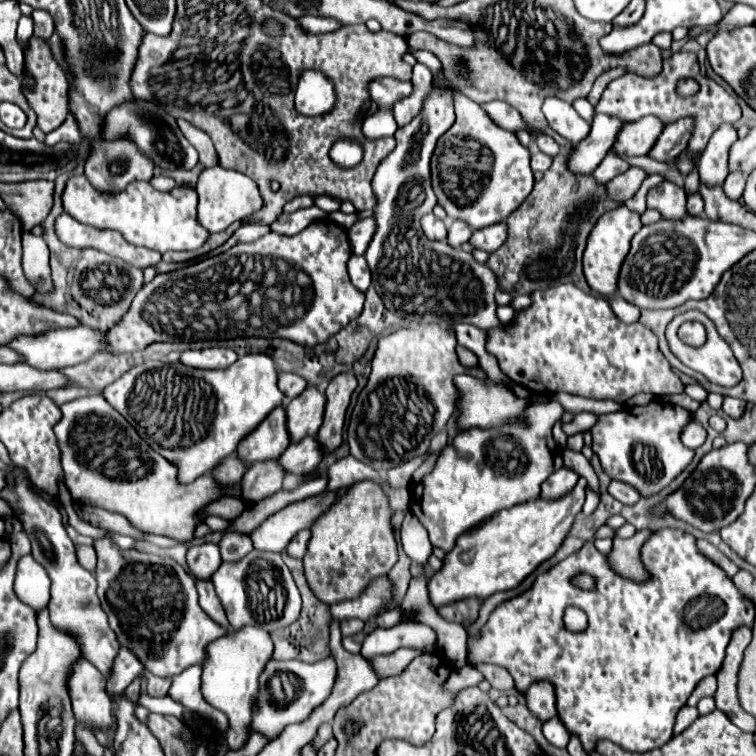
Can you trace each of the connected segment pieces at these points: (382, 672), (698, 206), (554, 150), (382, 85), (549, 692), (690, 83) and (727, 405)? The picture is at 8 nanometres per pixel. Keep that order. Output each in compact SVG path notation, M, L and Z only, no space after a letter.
M400 648L393 653L387 653L387 655L375 655L371 657L371 661L375 663L377 667L377 677L379 679L387 679L391 675L399 675L403 673L405 668L413 661L416 656L424 654L423 652Z
M699 191L693 195L687 195L687 211L692 216L700 216L704 211L703 197L699 197Z
M537 135L537 137L535 137L535 143L537 143L537 147L539 147L543 153L547 153L549 157L555 157L555 155L561 151L561 147L557 145L557 141L555 141L553 137L549 137L549 135Z
M383 77L383 79L375 79L369 85L369 93L371 93L371 101L375 101L377 105L393 105L397 101L401 101L403 97L409 97L413 93L413 85L411 81L400 81L399 79L391 79L391 77Z
M537 681L529 687L529 691L525 693L527 697L527 707L541 719L547 721L551 717L557 715L555 709L555 689L549 681Z
M693 79L680 80L677 84L677 92L683 96L694 95L699 90L699 85Z
M725 397L725 401L723 401L723 411L725 411L731 419L741 419L743 413L745 413L745 405L747 405L745 401Z

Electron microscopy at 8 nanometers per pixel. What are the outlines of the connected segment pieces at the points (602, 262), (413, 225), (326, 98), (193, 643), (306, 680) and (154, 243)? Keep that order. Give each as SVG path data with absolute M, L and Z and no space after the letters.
M625 205L607 211L597 225L593 227L589 241L587 241L587 249L583 253L583 273L587 279L587 285L599 293L599 295L615 295L617 293L617 277L619 277L619 269L629 253L631 247L631 237L641 229L641 219L635 211L629 211Z
M441 69L433 75L431 93L423 99L423 111L409 125L397 129L397 147L381 161L373 177L373 191L377 195L377 233L365 259L373 273L373 285L391 313L405 319L419 317L419 321L425 323L469 323L481 329L499 329L505 327L495 313L499 279L483 265L490 254L476 249L471 255L463 249L455 249L453 257L427 257L431 255L431 243L421 243L419 219L437 205L437 197L431 189L431 153L437 139L455 122L455 93L457 89Z
M305 69L295 91L295 109L303 115L325 115L335 107L335 83L319 69Z
M109 535L95 539L93 547L97 551L97 597L109 617L109 625L119 637L121 647L131 649L141 659L145 669L153 675L173 677L195 663L203 663L207 655L207 645L229 633L211 617L207 617L207 613L199 607L195 579L189 577L177 561L139 551L123 551L112 543Z
M271 659L263 673L259 675L259 713L255 713L253 729L257 733L267 735L269 739L277 737L287 725L301 723L309 717L309 713L325 701L331 693L331 687L325 685L335 683L335 659L323 659L317 663L299 663L295 673L295 663L279 663Z
M71 177L63 191L63 207L81 223L93 225L97 229L115 229L123 233L123 237L141 247L155 249L159 253L165 251L189 251L199 249L207 241L207 231L197 223L197 193L195 189L175 187L169 193L161 193L153 189L147 181L135 181L125 191L117 195L99 193L87 177Z

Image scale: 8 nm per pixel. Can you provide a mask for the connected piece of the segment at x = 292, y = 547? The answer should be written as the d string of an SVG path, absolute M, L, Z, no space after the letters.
M309 529L299 531L299 533L295 535L295 539L287 545L287 549L285 549L287 555L291 555L291 557L295 557L295 559L301 559L301 557L305 555L305 551L307 551L309 537L311 537L311 531L309 531Z

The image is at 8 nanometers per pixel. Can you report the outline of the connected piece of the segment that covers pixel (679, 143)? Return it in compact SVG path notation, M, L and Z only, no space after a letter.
M683 117L683 121L669 123L663 129L661 137L657 139L655 147L649 151L649 157L665 163L675 161L675 157L679 157L687 149L687 141L691 139L691 133L693 133L691 117Z

